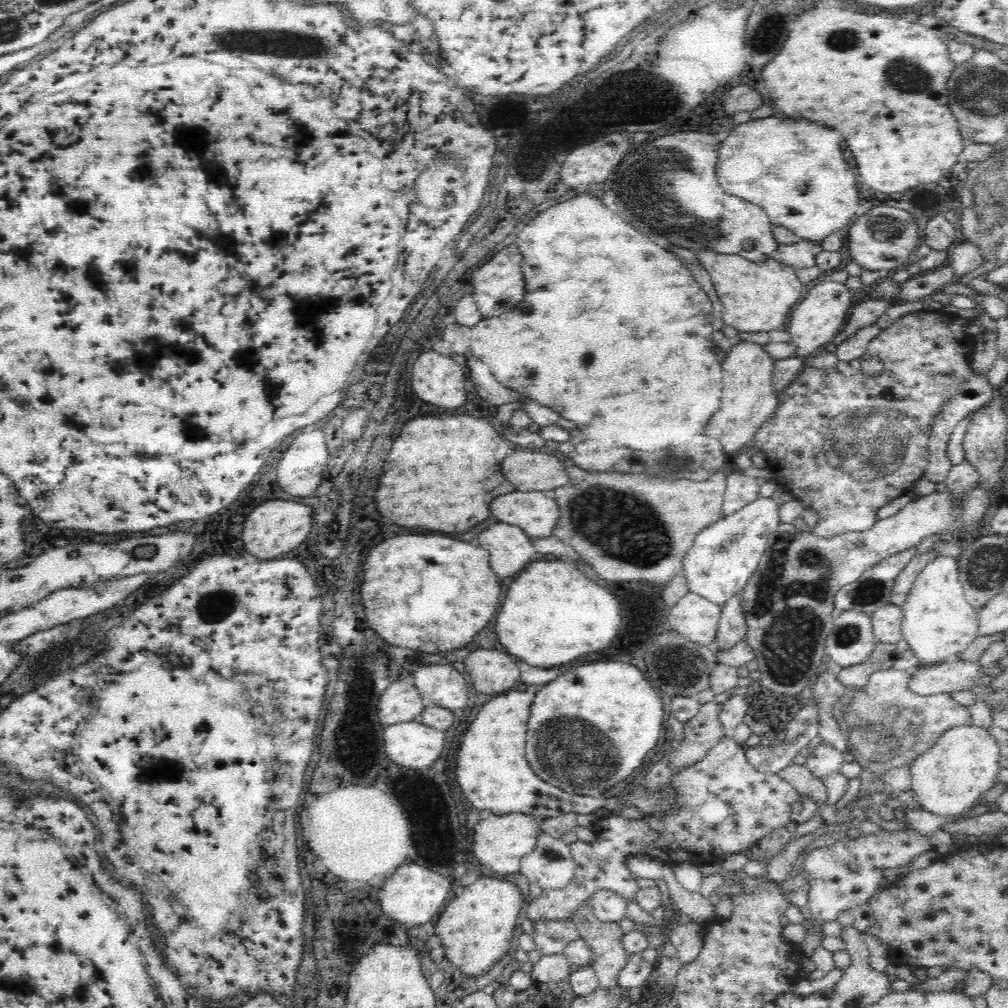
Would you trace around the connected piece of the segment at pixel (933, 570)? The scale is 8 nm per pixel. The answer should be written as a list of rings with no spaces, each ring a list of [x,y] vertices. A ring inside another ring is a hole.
[[[938,555],[918,573],[903,605],[902,634],[920,664],[931,665],[952,658],[967,649],[978,632],[978,612],[966,601],[959,582],[959,559]]]

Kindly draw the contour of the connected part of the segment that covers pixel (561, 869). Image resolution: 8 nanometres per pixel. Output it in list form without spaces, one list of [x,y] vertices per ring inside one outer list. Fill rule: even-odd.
[[[544,831],[537,836],[534,850],[523,856],[520,862],[519,872],[526,876],[530,885],[535,884],[541,889],[564,888],[575,875],[575,862],[569,845],[561,837],[552,837]]]

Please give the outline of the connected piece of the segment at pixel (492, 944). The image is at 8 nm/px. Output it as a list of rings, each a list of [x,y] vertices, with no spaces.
[[[480,878],[463,888],[462,894],[444,908],[434,920],[435,934],[442,939],[446,960],[468,976],[481,976],[508,952],[515,934],[516,919],[523,908],[522,893],[514,882]]]

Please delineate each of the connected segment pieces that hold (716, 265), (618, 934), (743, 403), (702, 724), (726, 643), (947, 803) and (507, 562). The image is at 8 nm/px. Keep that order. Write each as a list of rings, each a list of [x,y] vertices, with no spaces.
[[[704,249],[696,254],[701,266],[710,274],[718,298],[724,305],[722,311],[724,325],[730,325],[738,329],[738,332],[768,332],[780,328],[790,316],[793,305],[796,306],[796,302],[800,300],[804,284],[798,278],[796,269],[771,256],[766,262],[758,264],[740,255],[717,253],[714,249]]]
[[[589,900],[579,906],[570,919],[579,930],[579,936],[593,949],[594,957],[589,966],[594,968],[599,987],[603,990],[616,990],[616,986],[619,985],[617,982],[618,976],[620,976],[622,968],[626,966],[631,956],[628,950],[623,948],[622,940],[625,934],[620,927],[620,923],[598,919],[592,911]]]
[[[742,341],[731,347],[721,362],[723,374],[723,394],[721,408],[714,412],[710,424],[706,424],[705,434],[721,442],[724,454],[730,459],[752,444],[754,435],[774,416],[779,405],[780,392],[773,387],[771,378],[775,359],[768,354],[764,345]]]
[[[710,701],[700,705],[698,714],[683,723],[683,739],[668,756],[668,767],[674,775],[680,768],[688,768],[700,763],[710,748],[725,736],[719,721],[721,704]]]
[[[736,593],[732,595],[732,600],[722,607],[717,635],[714,642],[707,646],[712,652],[732,648],[737,642],[745,640],[748,625],[742,600],[741,593]]]
[[[964,725],[947,730],[928,752],[910,763],[911,789],[922,809],[942,816],[961,815],[996,783],[1000,750],[987,728]]]
[[[492,524],[478,534],[478,546],[490,552],[490,568],[498,578],[512,576],[532,562],[536,552],[531,539],[518,526]]]

